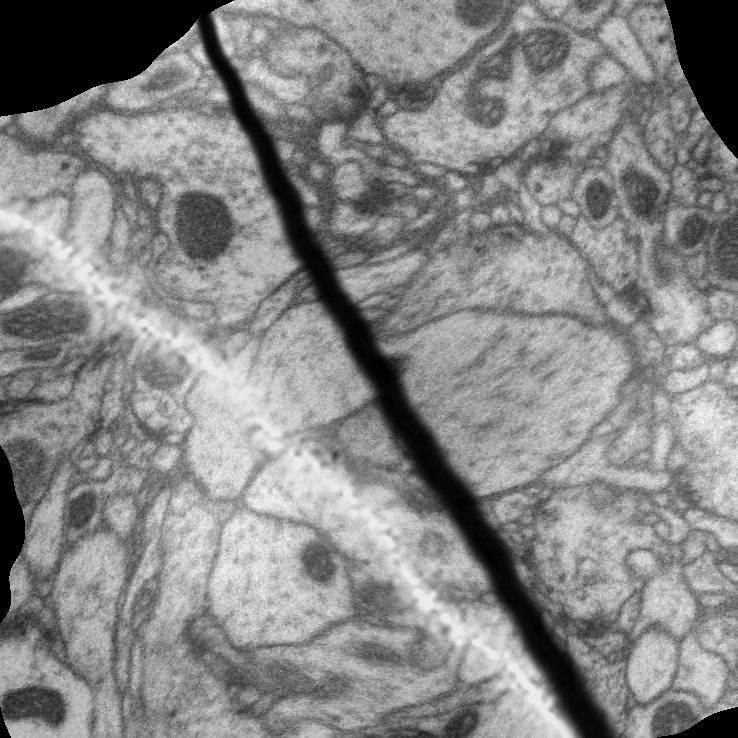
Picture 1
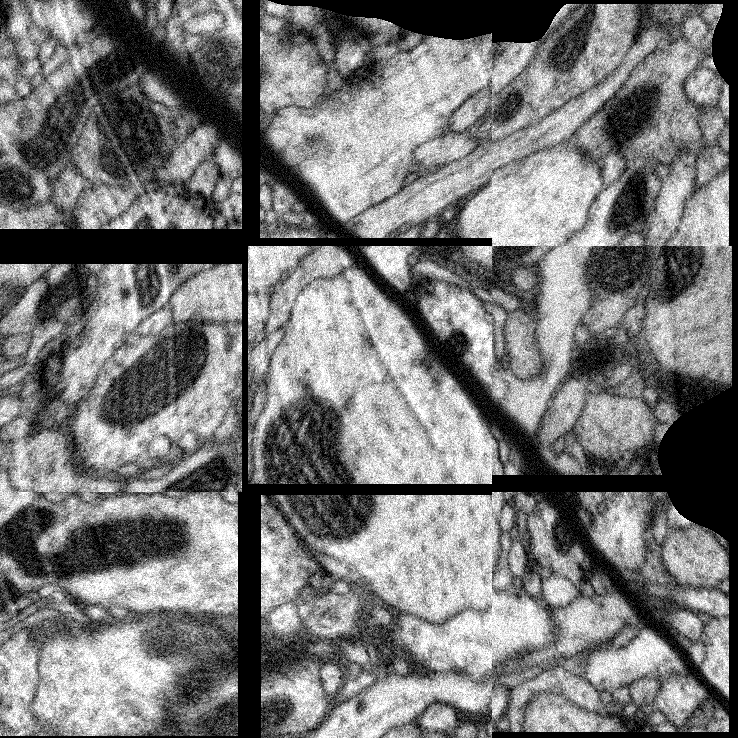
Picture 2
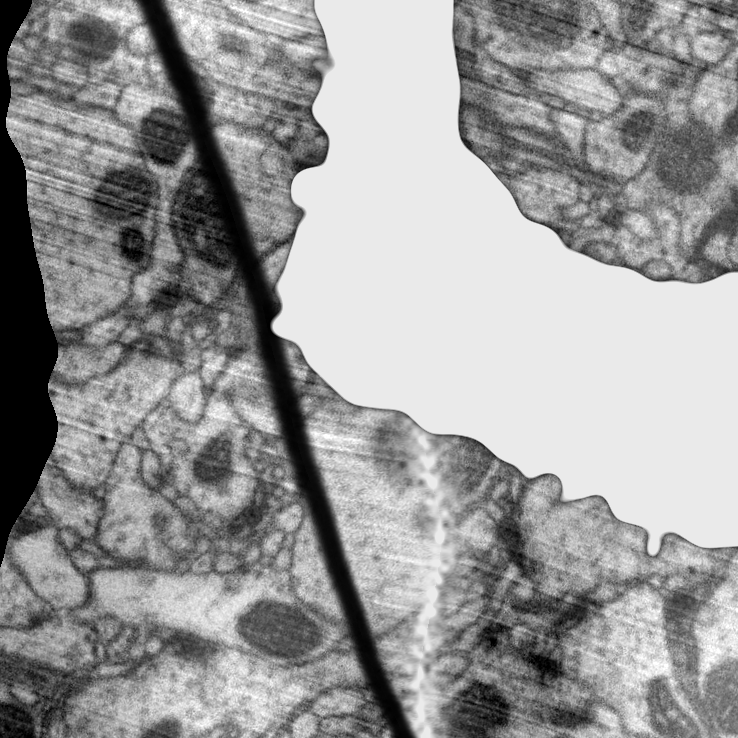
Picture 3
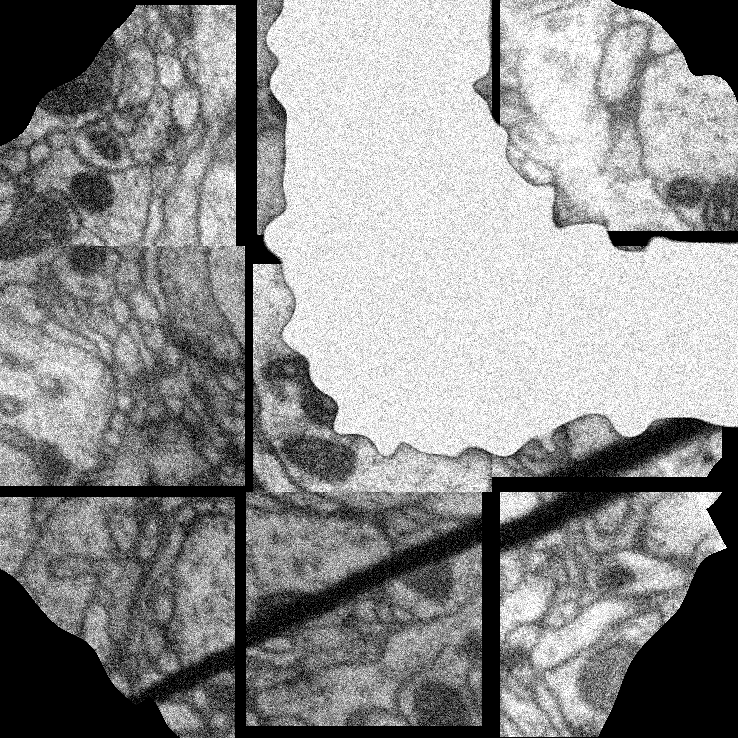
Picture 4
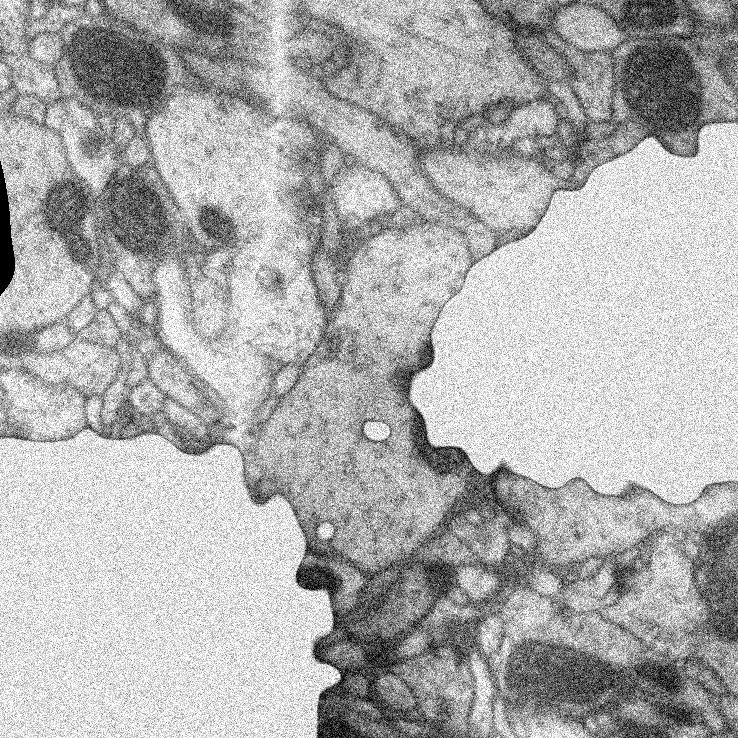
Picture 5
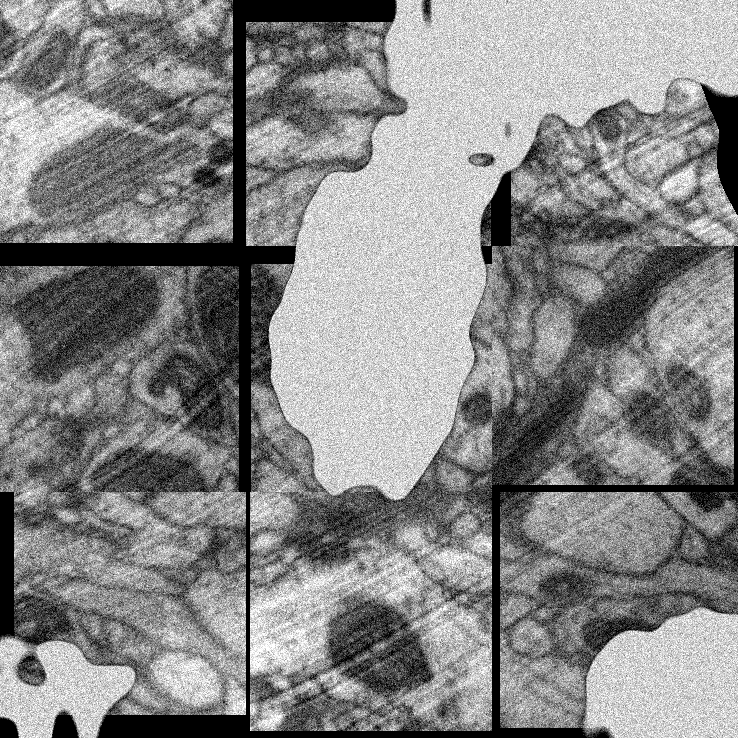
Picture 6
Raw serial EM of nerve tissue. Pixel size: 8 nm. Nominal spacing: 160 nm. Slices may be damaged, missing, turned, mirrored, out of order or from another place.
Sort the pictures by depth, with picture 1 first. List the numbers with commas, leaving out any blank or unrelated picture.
1, 4, 3, 5, 2, 6

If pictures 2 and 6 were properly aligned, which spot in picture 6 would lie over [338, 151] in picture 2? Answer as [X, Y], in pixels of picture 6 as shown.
[399, 655]

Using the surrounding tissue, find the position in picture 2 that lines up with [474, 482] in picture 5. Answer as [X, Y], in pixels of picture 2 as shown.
[318, 556]

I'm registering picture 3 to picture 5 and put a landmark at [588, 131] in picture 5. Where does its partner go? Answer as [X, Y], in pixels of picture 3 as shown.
[603, 199]

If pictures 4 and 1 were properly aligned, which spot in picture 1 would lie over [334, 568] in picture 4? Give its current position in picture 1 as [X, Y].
[242, 285]

